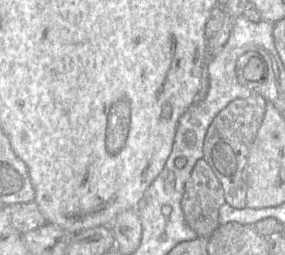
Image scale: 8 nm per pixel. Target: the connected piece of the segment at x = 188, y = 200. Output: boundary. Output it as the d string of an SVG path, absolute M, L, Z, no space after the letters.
M199 159L185 183L181 208L198 237L208 237L220 226L219 209L225 204L221 183L204 159Z

